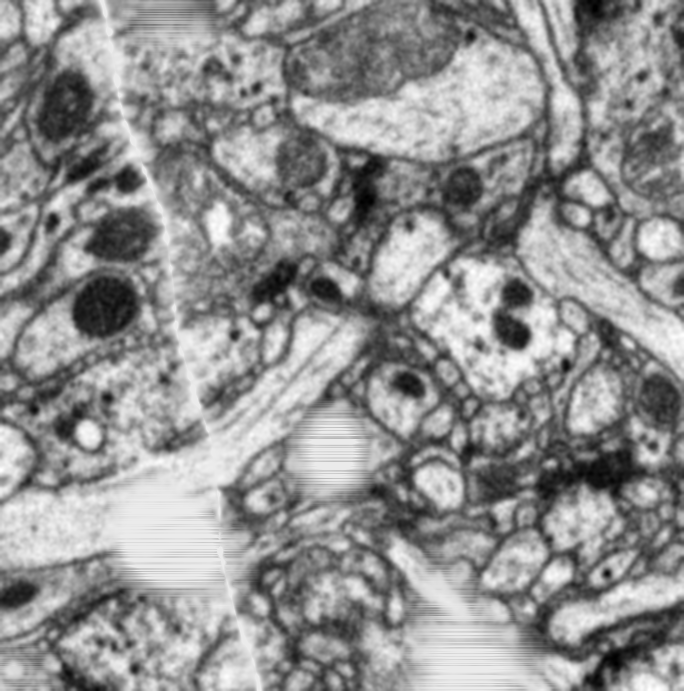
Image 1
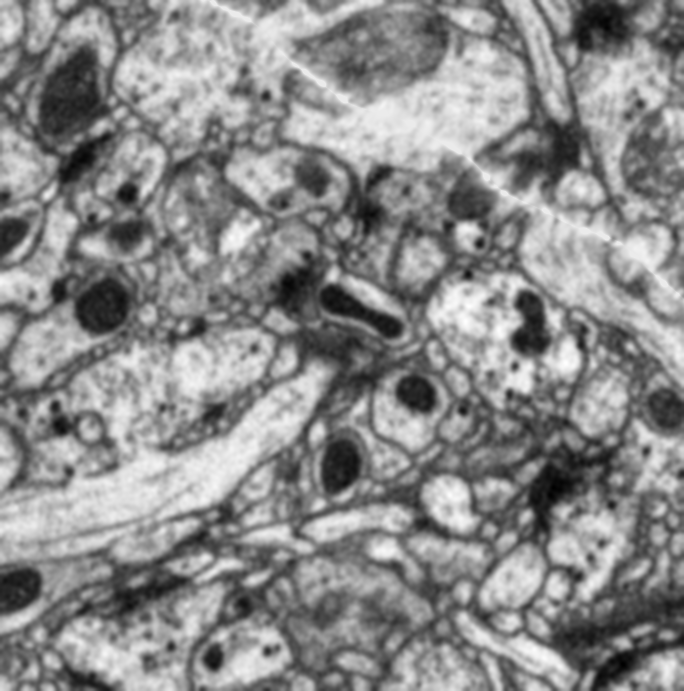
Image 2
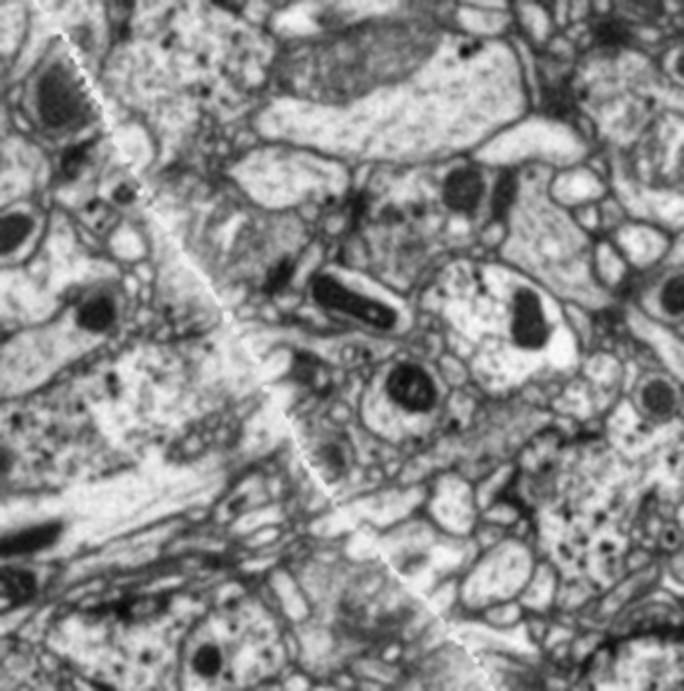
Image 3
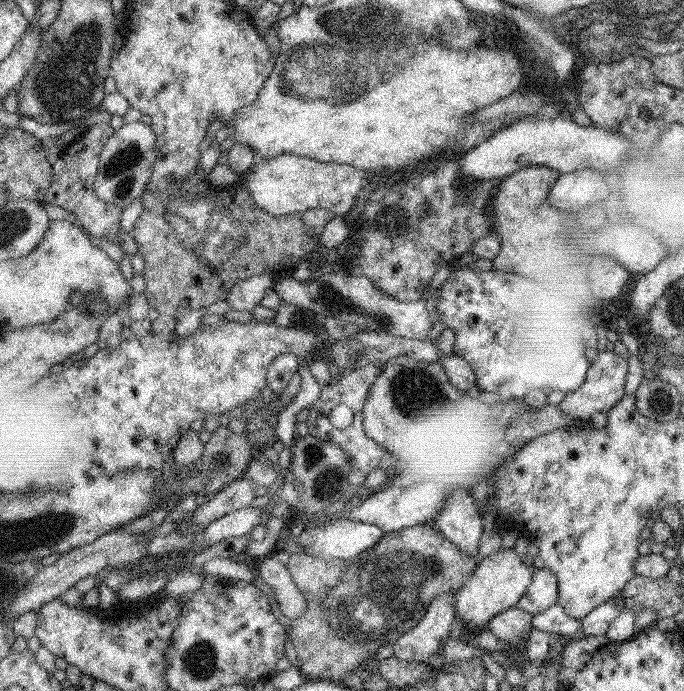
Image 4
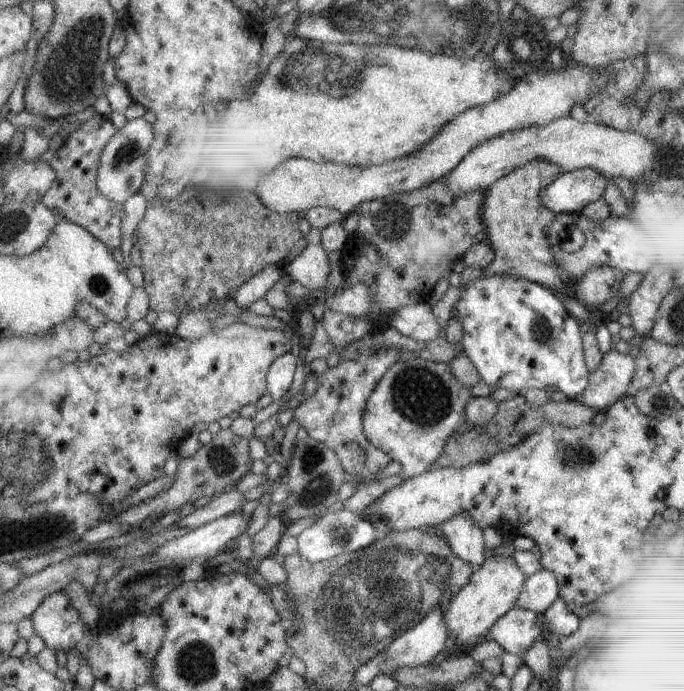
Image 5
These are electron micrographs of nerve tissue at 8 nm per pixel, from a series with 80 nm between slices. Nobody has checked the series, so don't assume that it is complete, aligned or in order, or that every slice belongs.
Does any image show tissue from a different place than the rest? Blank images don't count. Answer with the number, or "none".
none

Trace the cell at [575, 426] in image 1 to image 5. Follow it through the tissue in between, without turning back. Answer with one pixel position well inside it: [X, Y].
[607, 384]

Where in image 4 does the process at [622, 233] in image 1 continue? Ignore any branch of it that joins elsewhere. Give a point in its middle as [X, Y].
[605, 277]

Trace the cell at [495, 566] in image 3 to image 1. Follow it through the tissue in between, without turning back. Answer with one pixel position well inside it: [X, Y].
[523, 554]

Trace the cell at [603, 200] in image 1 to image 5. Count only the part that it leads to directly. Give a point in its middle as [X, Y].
[570, 192]

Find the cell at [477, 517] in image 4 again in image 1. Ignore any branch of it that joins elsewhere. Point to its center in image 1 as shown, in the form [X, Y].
[444, 489]

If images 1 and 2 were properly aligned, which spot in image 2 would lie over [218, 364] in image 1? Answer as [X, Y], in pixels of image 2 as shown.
[225, 374]

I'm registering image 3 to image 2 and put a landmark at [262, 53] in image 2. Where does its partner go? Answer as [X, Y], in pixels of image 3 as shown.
[252, 47]

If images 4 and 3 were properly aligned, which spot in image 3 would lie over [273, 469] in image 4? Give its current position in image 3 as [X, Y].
[277, 473]

